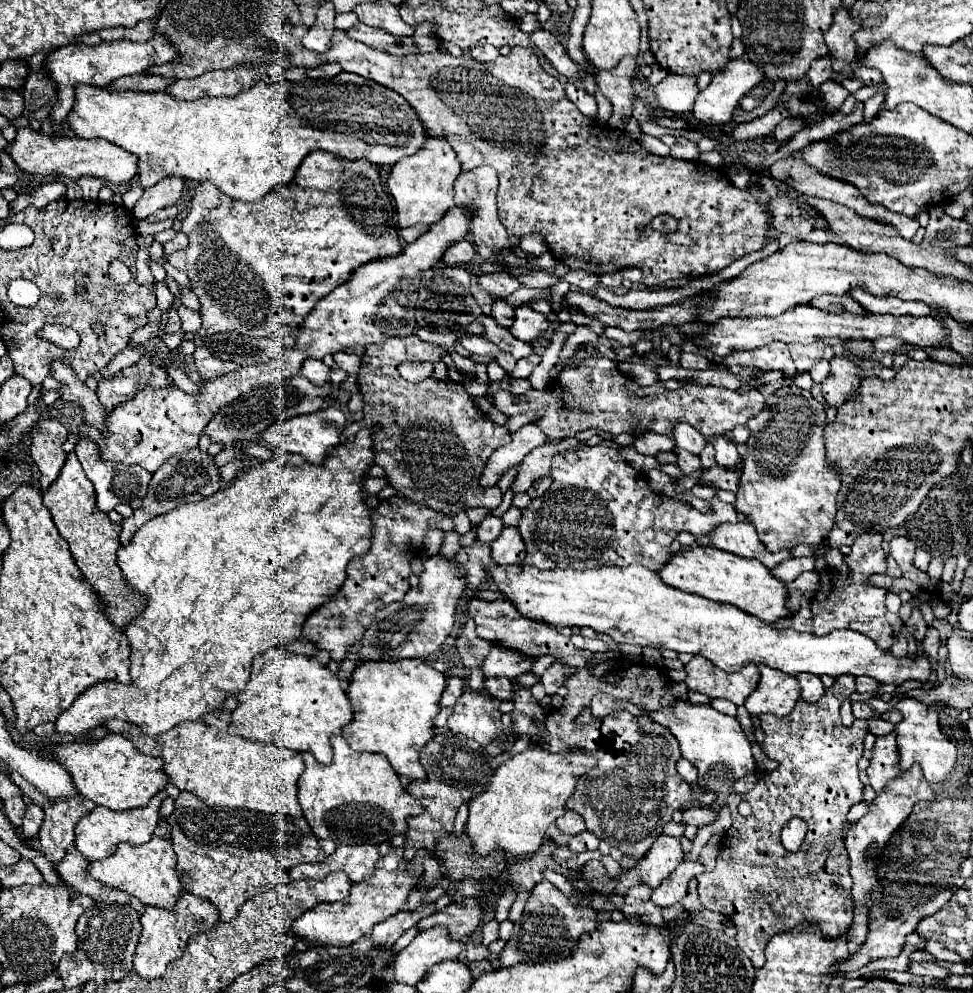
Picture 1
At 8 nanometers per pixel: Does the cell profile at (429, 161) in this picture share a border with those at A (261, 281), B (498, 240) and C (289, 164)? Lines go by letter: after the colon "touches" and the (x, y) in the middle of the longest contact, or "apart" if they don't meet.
A: touches (394, 210)
B: touches (453, 188)
C: touches (411, 154)

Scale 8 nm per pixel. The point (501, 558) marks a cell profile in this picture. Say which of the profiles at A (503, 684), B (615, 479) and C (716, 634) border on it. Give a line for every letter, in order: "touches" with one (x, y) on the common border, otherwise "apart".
A: apart
B: touches (522, 539)
C: touches (508, 565)

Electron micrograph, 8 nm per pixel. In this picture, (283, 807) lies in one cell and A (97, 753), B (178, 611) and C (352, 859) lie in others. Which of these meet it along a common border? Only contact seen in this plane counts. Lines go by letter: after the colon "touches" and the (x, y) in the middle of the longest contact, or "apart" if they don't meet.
A: touches (145, 753)
B: touches (164, 731)
C: apart

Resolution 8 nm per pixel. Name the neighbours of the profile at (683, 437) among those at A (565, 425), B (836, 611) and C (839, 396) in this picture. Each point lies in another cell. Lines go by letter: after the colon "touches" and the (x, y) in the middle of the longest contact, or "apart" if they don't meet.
A: touches (689, 425)
B: apart
C: apart

